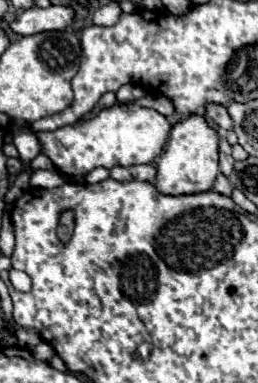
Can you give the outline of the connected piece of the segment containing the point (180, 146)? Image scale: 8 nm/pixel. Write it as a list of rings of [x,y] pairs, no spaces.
[[[188,115],[178,121],[170,131],[166,151],[158,161],[156,189],[166,195],[210,191],[218,173],[218,131],[206,121],[204,115]]]

